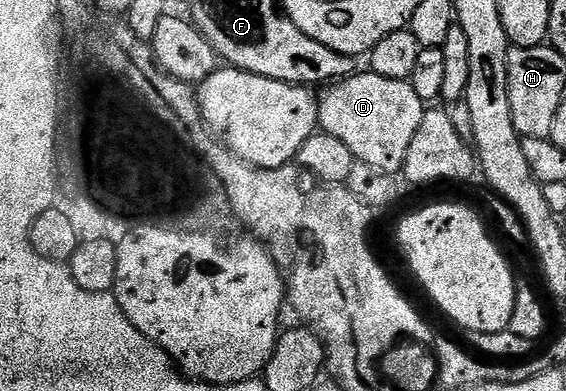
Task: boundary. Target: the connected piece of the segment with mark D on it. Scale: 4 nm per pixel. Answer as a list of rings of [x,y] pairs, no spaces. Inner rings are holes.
[[[355,72],[331,85],[318,104],[321,133],[336,136],[353,152],[357,161],[394,176],[405,167],[412,140],[426,115],[427,107],[416,96],[409,80],[384,80],[369,72]]]

